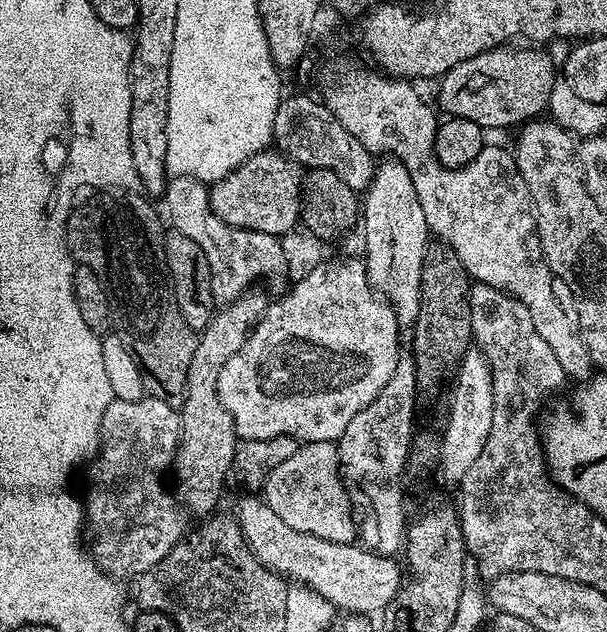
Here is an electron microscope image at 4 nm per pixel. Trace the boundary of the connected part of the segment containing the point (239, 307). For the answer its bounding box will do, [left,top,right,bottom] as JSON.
[172,291,267,518]

